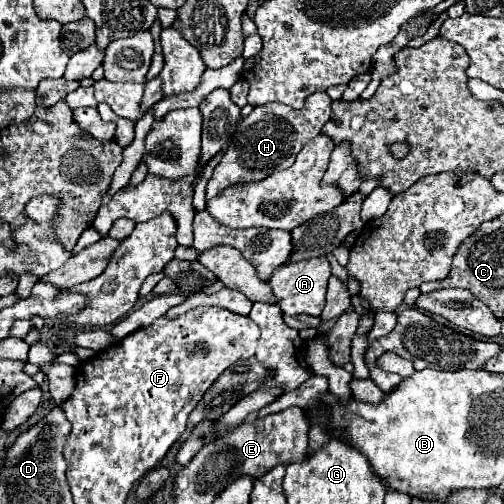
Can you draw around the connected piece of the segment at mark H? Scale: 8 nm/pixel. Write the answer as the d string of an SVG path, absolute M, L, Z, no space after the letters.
M326 92L310 94L300 110L294 110L284 104L264 104L254 108L246 118L242 118L236 126L232 142L224 152L222 160L212 172L212 178L206 186L206 198L214 198L224 188L238 182L256 182L272 172L284 170L292 166L298 150L310 142L314 136L322 132L322 126L330 120L330 96Z

